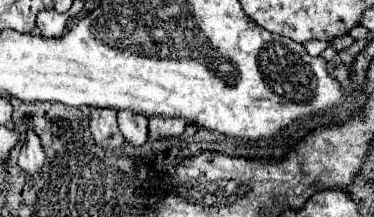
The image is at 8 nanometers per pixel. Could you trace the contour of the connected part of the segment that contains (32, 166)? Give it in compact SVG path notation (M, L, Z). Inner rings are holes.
M29 128L29 130L27 130L25 144L21 146L21 152L19 152L19 166L21 166L31 178L37 178L43 164L45 164L45 154L43 154L39 136Z

